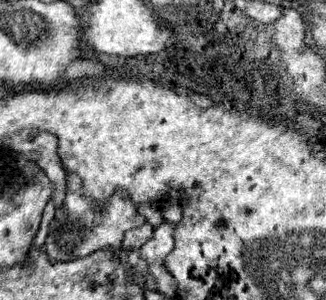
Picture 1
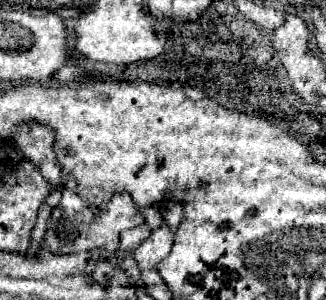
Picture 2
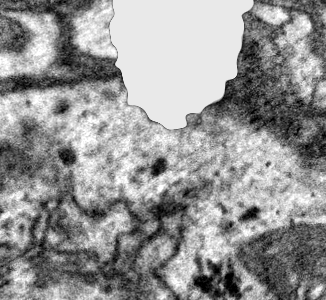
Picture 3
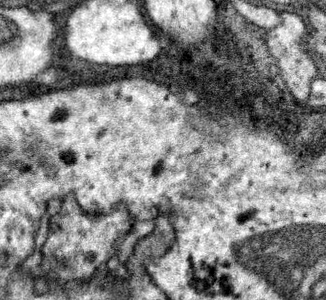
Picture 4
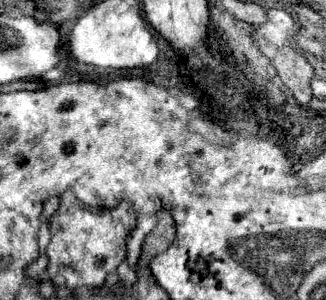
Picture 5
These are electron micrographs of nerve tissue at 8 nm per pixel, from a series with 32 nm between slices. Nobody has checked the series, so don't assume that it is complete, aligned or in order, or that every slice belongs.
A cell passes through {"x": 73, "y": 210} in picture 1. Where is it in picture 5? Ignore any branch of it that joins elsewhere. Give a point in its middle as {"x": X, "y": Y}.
{"x": 83, "y": 251}

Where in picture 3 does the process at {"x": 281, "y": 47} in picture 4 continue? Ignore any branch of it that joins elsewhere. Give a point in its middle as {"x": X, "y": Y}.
{"x": 295, "y": 38}

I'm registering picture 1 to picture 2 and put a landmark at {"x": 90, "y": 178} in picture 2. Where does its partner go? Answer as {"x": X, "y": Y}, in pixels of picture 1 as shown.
{"x": 92, "y": 180}

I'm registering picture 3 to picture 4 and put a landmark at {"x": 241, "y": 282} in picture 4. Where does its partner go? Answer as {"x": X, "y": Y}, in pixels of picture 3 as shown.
{"x": 244, "y": 282}

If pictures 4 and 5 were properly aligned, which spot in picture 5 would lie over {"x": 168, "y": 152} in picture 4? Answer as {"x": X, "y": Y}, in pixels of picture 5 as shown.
{"x": 170, "y": 149}

